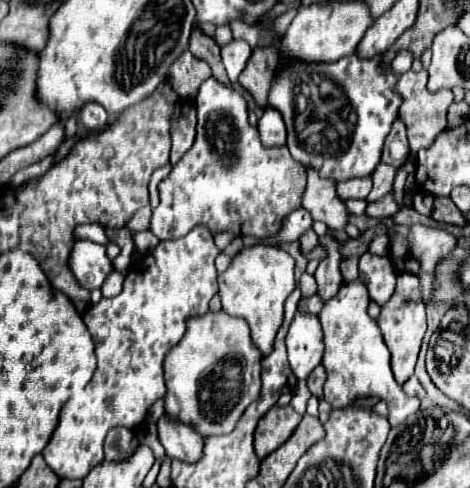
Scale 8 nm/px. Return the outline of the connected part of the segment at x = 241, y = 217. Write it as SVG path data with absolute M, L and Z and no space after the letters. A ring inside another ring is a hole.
M209 77L201 89L199 89L199 95L195 99L195 105L197 105L197 117L199 117L199 123L197 123L197 139L193 143L193 147L181 157L179 165L173 165L171 173L167 179L161 181L159 185L159 205L153 209L153 215L151 215L151 223L149 223L149 231L157 237L157 239L179 239L179 237L185 237L193 227L197 225L205 225L211 229L211 233L219 233L219 231L233 231L237 235L255 235L259 239L263 237L271 237L275 235L279 229L281 229L281 223L283 219L293 211L293 209L299 209L299 201L301 201L301 195L303 195L303 189L305 189L305 169L299 161L295 161L289 153L287 147L263 147L261 139L259 139L259 131L257 127L251 127L249 121L247 121L247 103L243 99L241 93L237 93L235 89L231 87L225 87L221 85L219 81L215 81L213 77Z

